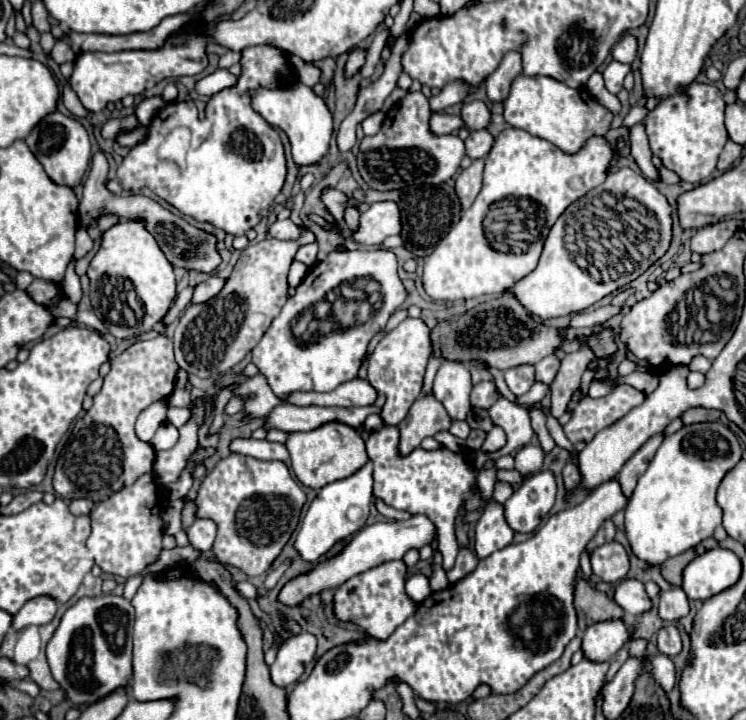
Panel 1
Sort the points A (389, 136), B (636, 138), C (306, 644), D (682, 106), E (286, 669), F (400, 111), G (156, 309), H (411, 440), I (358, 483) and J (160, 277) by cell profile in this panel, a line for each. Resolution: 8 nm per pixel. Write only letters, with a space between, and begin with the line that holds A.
A F
B
C E
D
G J
H
I

